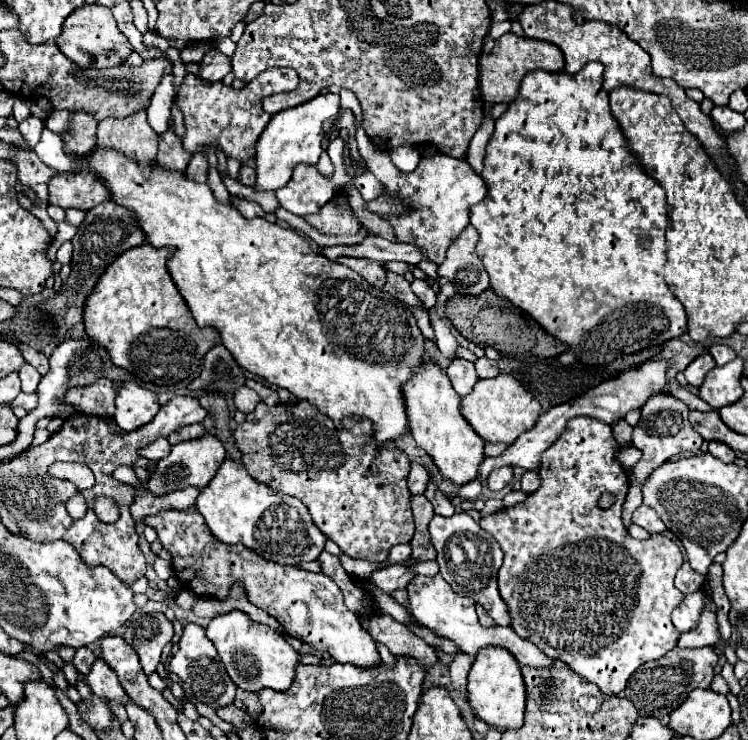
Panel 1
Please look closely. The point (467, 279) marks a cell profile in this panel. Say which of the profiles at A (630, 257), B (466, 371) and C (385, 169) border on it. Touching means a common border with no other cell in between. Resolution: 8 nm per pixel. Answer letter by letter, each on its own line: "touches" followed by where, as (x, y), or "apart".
A: touches (478, 255)
B: apart
C: touches (452, 243)

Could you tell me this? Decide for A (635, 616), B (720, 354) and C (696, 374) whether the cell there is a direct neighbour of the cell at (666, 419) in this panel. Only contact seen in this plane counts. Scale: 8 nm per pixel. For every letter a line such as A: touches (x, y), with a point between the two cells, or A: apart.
A: touches (623, 504)
B: apart
C: apart

